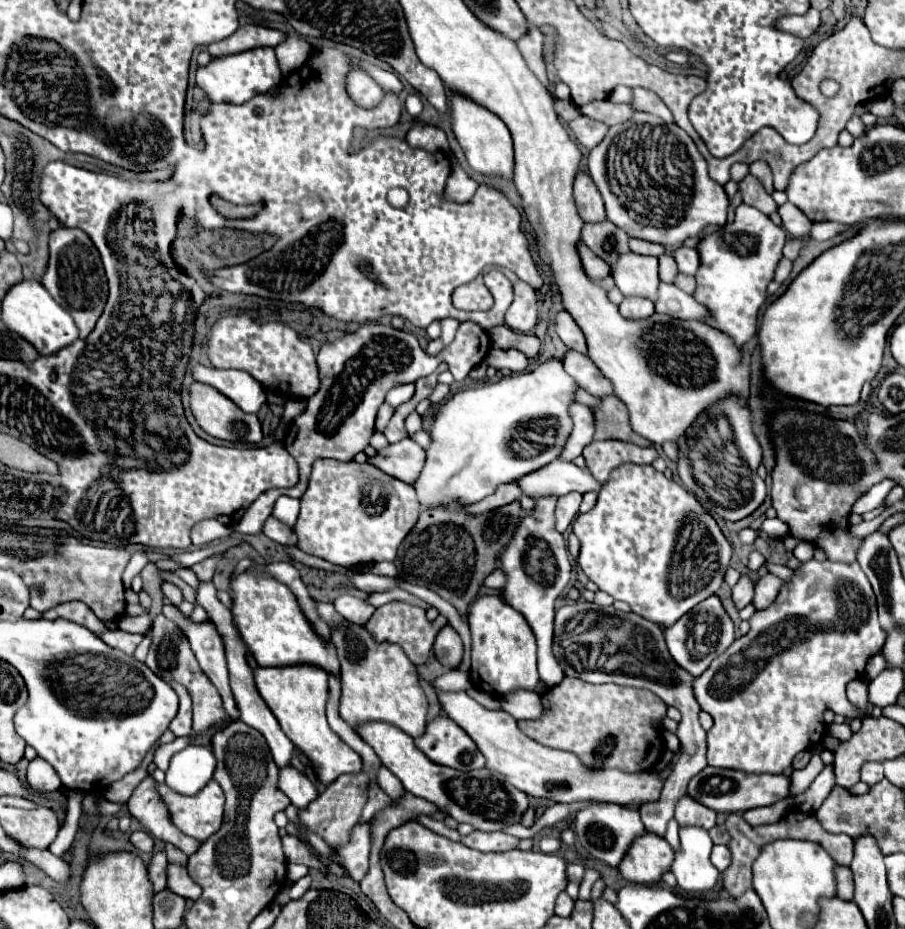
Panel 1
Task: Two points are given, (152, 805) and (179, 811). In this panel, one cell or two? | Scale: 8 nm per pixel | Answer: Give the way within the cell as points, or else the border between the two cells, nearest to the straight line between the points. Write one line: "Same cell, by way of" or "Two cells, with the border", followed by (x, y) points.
Two cells, with the border (157, 782), (155, 784), (156, 791), (160, 795), (160, 799), (166, 804), (172, 823), (184, 835), (193, 837), (201, 842)

